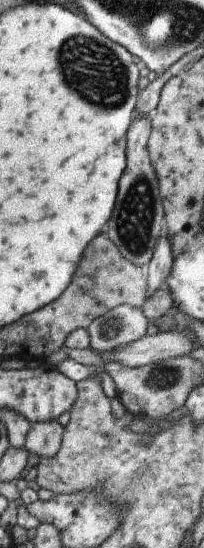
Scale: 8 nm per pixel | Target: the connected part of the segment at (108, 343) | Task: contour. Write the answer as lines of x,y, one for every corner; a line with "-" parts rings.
121,304
96,317
86,330
90,335
90,347
109,353
142,338
148,325
149,321
142,308

